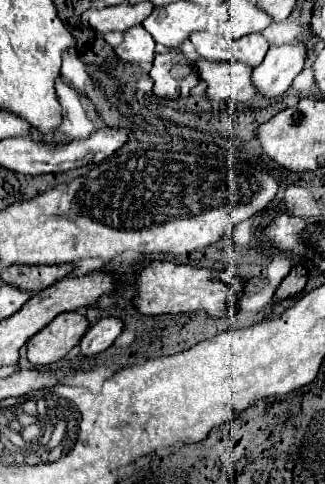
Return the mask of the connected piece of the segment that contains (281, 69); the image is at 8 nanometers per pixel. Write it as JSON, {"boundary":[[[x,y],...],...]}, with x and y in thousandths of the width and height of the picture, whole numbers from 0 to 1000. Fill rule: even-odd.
{"boundary":[[[889,89],[889,93],[834,93],[809,130],[778,143],[778,171],[809,200],[858,200],[871,196],[908,155],[932,147],[945,122],[938,89]]]}

